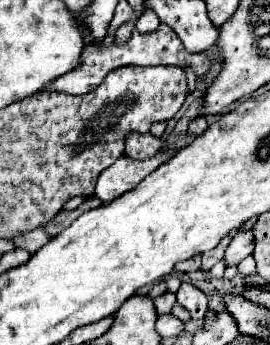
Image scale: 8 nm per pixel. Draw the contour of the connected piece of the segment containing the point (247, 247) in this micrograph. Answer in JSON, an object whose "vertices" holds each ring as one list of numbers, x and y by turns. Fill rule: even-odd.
{"vertices":[[237,232,231,240,231,244,225,250,225,264,227,266,237,266,241,260,245,260,247,256,251,256,253,252,253,236,251,232]]}

